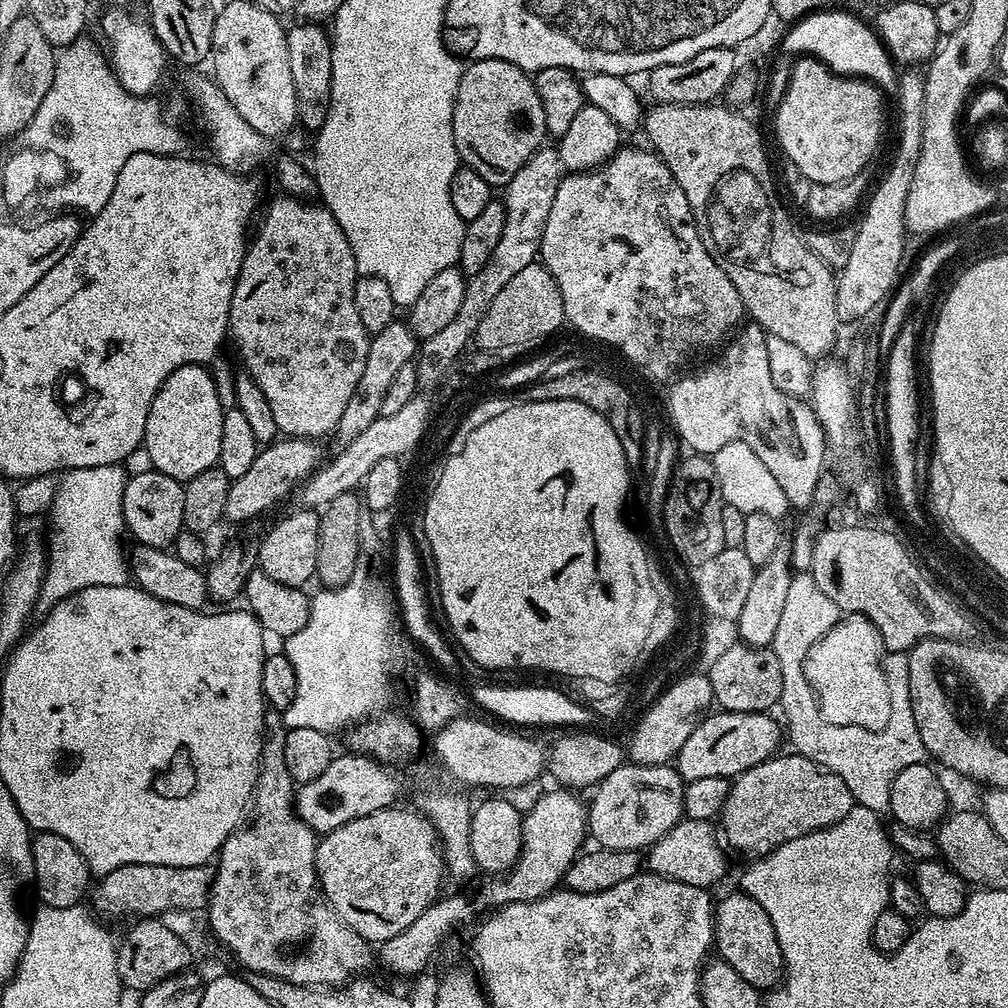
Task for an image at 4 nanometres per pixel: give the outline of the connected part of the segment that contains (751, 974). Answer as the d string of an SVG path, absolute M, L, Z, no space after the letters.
M733 890L721 900L719 897L712 914L712 934L719 959L742 974L750 986L757 990L771 990L783 981L784 959L782 946L778 946L778 938L774 934L774 922L770 922L770 914L766 914L766 910L762 910L754 898L739 890Z

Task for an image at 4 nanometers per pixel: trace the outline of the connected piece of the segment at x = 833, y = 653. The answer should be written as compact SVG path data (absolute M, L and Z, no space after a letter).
M811 571L796 572L790 582L790 590L786 594L786 603L782 606L782 619L778 622L778 634L774 634L771 642L771 649L776 653L778 662L782 666L782 694L780 695L779 707L784 708L784 716L788 719L788 728L786 724L786 736L797 744L797 749L803 750L802 755L826 766L846 786L850 786L850 794L853 801L861 808L868 808L871 812L884 814L888 812L888 803L890 802L890 786L894 786L894 778L906 770L906 766L923 764L926 760L924 743L918 734L918 726L914 722L914 710L910 702L910 662L907 658L888 658L882 668L882 654L885 653L885 646L882 642L881 632L864 615L860 613L847 613L843 615L840 607L831 600L822 590L818 590L818 582L814 582Z

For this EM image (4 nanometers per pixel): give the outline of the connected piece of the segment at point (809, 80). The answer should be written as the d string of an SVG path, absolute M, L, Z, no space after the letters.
M800 58L791 65L791 72L789 74L789 86L782 98L779 107L775 109L776 115L776 136L780 139L780 144L784 147L784 152L789 161L799 170L805 181L813 184L834 184L846 183L848 179L854 178L860 171L867 169L872 160L872 155L876 152L876 147L880 144L880 131L884 128L884 101L885 97L882 95L880 89L875 84L866 79L853 78L851 76L843 76L837 72L833 72L827 65L821 63L813 58Z

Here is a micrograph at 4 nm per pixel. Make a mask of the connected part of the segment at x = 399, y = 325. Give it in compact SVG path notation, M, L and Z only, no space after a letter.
M403 319L392 321L386 330L375 333L368 341L368 353L366 354L366 367L362 369L362 378L358 378L358 386L354 386L354 394L350 394L350 402L346 402L346 410L342 410L342 418L336 424L334 439L337 449L350 446L370 422L374 422L381 416L382 401L386 399L386 389L398 374L401 366L413 363L418 355L418 338Z

